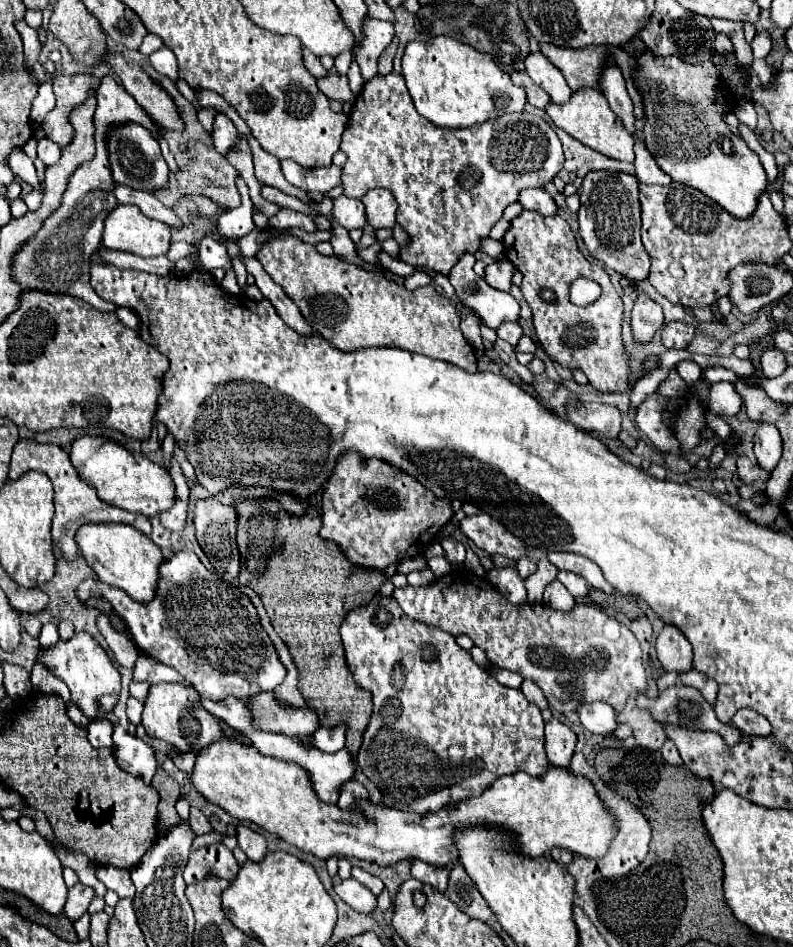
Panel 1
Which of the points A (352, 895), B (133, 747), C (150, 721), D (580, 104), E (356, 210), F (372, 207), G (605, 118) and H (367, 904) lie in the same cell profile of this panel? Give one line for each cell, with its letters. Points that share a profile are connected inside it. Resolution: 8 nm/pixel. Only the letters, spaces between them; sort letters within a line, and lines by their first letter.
A H
B
C
D G
E
F

